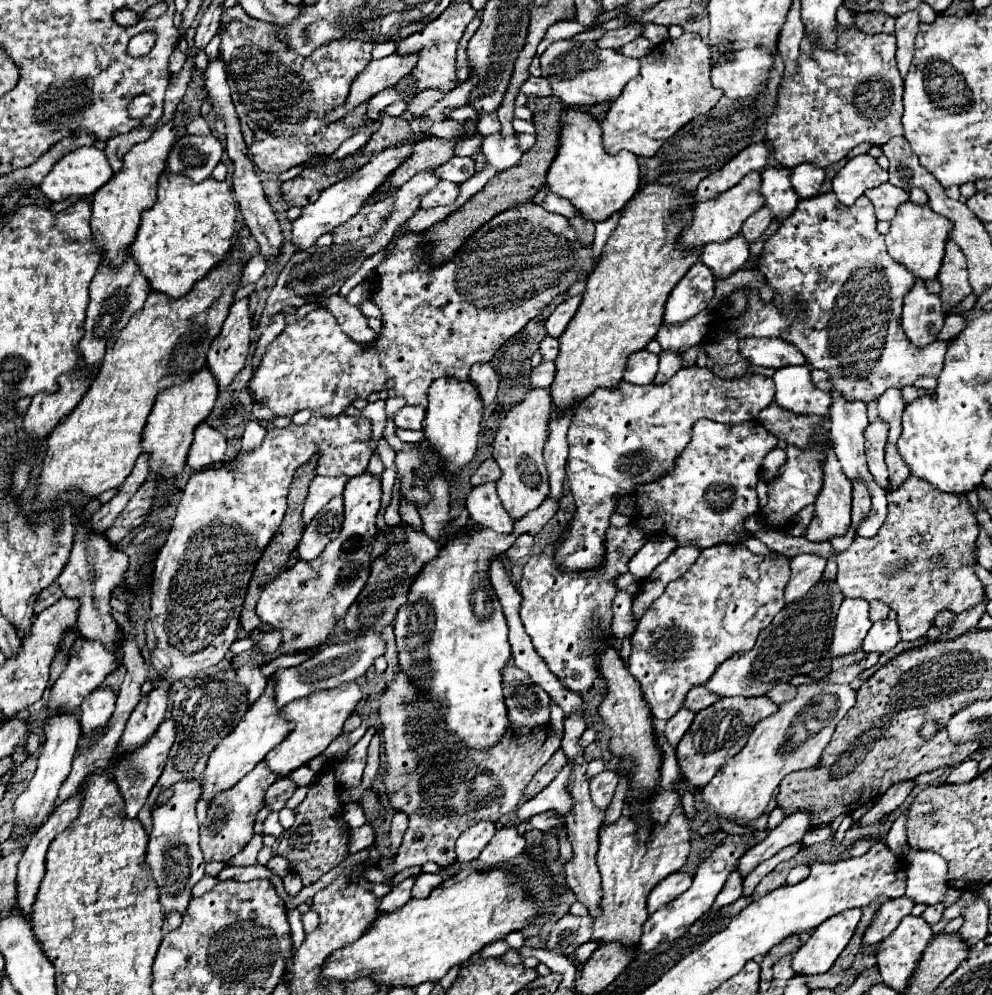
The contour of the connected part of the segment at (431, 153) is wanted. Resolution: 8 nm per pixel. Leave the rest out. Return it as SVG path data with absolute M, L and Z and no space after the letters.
M428 138L416 144L414 154L390 176L386 182L386 188L400 188L406 180L410 180L414 174L424 172L426 168L438 168L446 164L446 160L452 158L452 148L458 140L442 140L442 138Z

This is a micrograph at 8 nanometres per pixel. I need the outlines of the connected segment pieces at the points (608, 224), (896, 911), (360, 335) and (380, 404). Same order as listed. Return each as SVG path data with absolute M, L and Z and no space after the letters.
M620 212L618 214L614 214L614 216L610 216L608 220L604 220L604 222L598 222L595 224L595 235L593 242L593 258L597 262L602 253L602 246L606 244L606 240L608 240L608 236L614 232L614 228L616 228L616 224L618 224L618 218L620 218Z
M902 896L902 898L896 898L896 900L886 900L880 910L878 910L878 916L874 920L874 924L866 930L864 934L864 940L862 940L862 946L874 946L878 944L882 938L886 938L890 932L896 930L896 926L900 924L900 920L908 914L912 914L912 908L916 906L914 900L910 900L908 896Z
M334 294L326 300L320 300L318 302L320 306L328 308L332 312L332 316L338 320L340 328L350 336L354 338L356 342L360 344L370 344L370 340L374 340L376 332L368 328L366 324L366 316L352 304L348 304L348 300L340 294Z
M376 400L376 402L368 402L368 406L362 410L362 416L372 420L372 436L374 436L374 452L376 452L376 444L382 436L382 428L386 426L386 412L384 412L384 400Z

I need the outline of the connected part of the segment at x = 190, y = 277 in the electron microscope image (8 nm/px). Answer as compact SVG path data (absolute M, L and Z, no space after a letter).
M164 170L158 180L158 200L150 210L142 212L142 224L136 242L130 248L132 250L130 254L138 264L140 272L150 282L150 288L176 300L186 296L186 292L190 292L198 280L202 280L212 268L216 268L228 256L232 248L234 226L236 226L236 206L232 190L226 182L218 182L212 176L206 178L204 182L192 182L188 176L178 176Z

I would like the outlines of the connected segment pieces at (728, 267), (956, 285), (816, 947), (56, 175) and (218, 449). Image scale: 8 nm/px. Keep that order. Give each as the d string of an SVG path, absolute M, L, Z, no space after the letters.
M742 232L720 244L710 242L702 248L700 260L714 272L716 278L724 280L736 270L740 270L748 260L748 242L744 240Z
M948 240L946 244L946 256L936 280L942 286L938 296L942 300L942 308L946 314L950 314L968 294L972 294L966 272L966 256L952 240Z
M854 908L822 922L814 930L810 940L792 956L794 974L812 976L828 972L834 966L840 952L850 942L856 924L860 922L860 916L862 910Z
M82 146L82 148L66 154L62 160L58 160L58 164L54 164L54 168L42 180L40 190L52 202L62 202L62 200L72 198L72 196L90 196L90 194L94 194L112 176L114 176L114 172L110 168L110 162L108 162L106 154L98 148L94 148L94 146Z
M198 424L194 430L194 442L188 450L186 464L194 470L204 470L216 462L222 462L226 454L226 436L218 432L216 428L204 424Z

